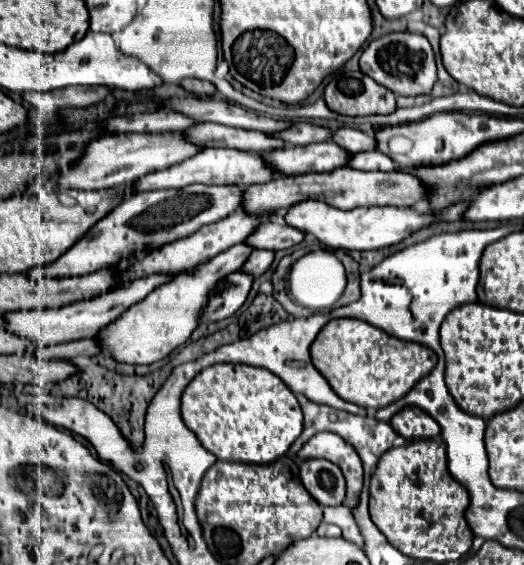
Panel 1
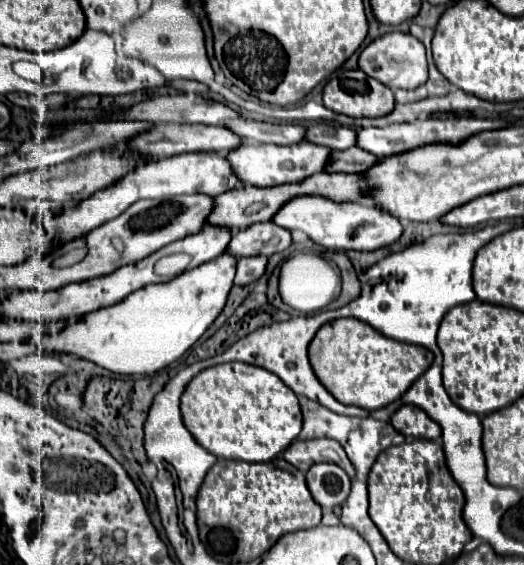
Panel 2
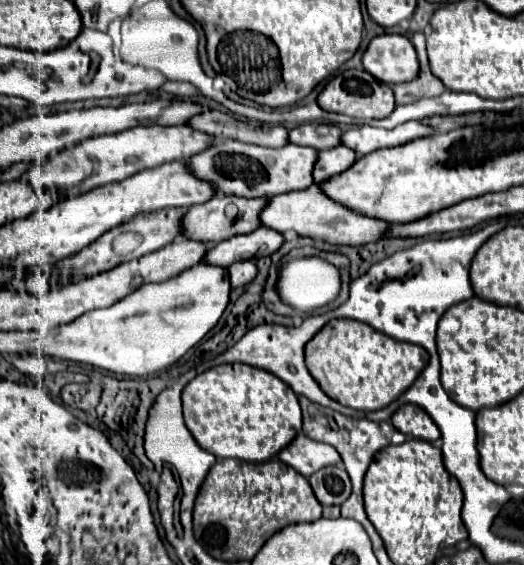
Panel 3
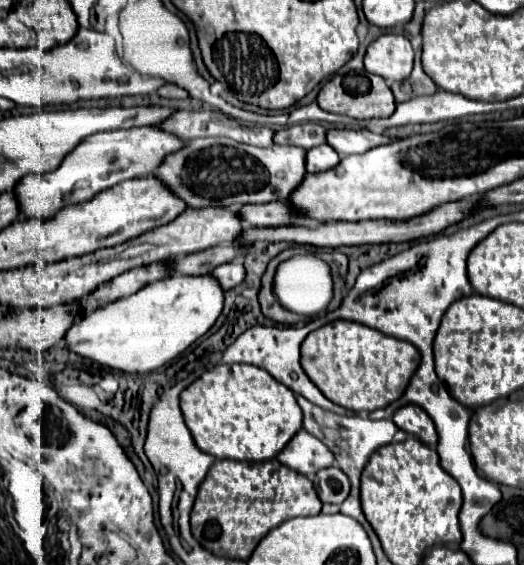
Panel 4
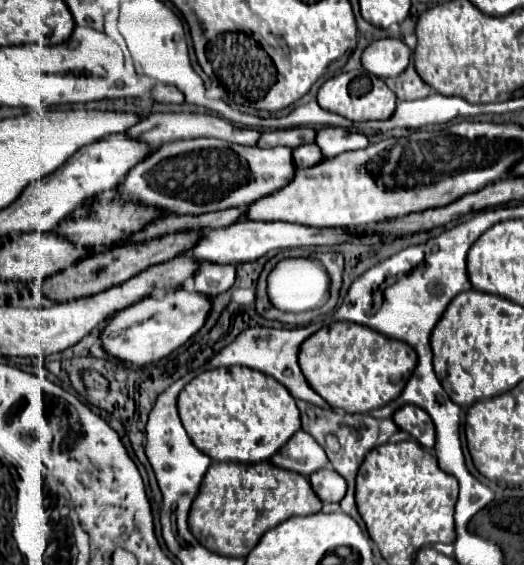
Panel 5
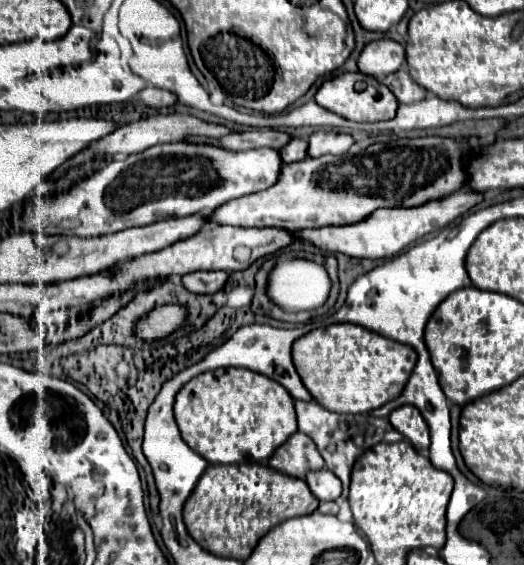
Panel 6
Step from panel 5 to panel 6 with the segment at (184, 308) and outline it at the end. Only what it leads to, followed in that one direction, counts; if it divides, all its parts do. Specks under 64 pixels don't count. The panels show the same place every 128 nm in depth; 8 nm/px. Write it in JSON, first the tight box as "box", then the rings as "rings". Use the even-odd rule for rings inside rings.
{"box":[136,304,188,344],"rings":[[[164,304],[164,308],[156,308],[156,312],[148,312],[148,320],[140,320],[136,324],[136,338],[152,344],[170,334],[178,332],[188,320],[188,310],[180,308],[180,304]]]}

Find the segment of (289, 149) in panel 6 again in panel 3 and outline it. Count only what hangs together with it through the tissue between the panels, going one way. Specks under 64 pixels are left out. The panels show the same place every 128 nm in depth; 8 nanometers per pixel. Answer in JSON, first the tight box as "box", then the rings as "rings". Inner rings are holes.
{"box":[314,146,358,182],"rings":[[[336,146],[336,148],[324,150],[318,154],[318,162],[314,166],[314,180],[316,182],[330,180],[332,176],[346,172],[356,160],[358,160],[358,154],[346,146]]]}

